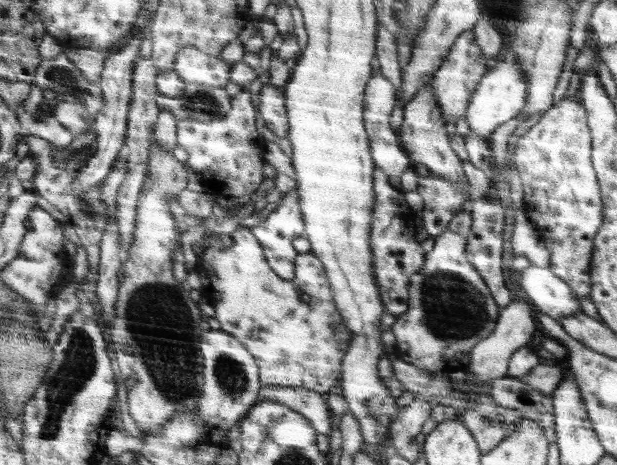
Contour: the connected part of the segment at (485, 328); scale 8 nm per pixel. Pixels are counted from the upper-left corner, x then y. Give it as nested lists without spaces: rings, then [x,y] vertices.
[[[450,230],[444,231],[434,239],[433,249],[425,254],[424,265],[410,278],[408,284],[410,310],[398,315],[391,327],[396,337],[392,356],[427,369],[433,373],[456,373],[472,363],[472,351],[480,342],[491,336],[499,321],[500,308],[475,266],[467,257],[468,240],[465,235]]]

